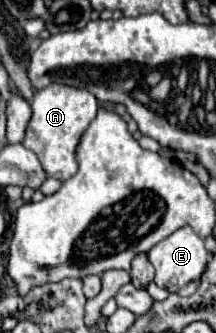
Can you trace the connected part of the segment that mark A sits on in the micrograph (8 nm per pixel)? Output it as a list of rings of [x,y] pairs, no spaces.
[[[49,84],[47,88],[39,90],[31,102],[31,122],[27,126],[27,134],[23,146],[33,150],[41,160],[47,176],[53,176],[61,182],[69,180],[77,172],[77,158],[75,150],[81,142],[83,132],[97,116],[99,104],[95,96],[87,90],[65,86],[65,84]]]

